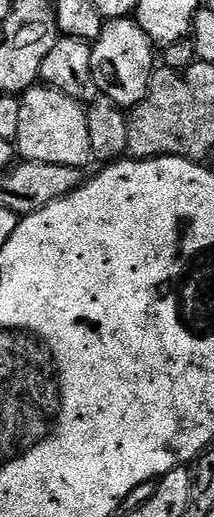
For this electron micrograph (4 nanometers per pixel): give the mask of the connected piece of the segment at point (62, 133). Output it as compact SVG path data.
M45 84L31 86L21 95L20 101L20 132L16 139L16 150L25 161L68 164L79 168L91 165L88 120L83 103Z

